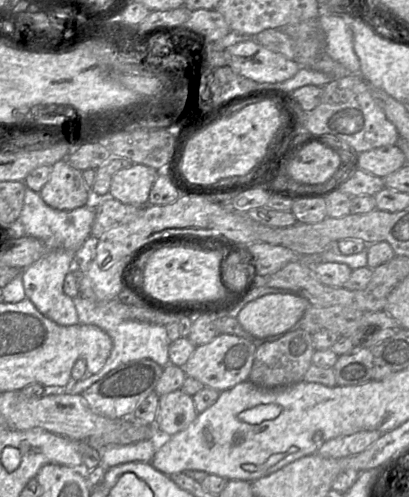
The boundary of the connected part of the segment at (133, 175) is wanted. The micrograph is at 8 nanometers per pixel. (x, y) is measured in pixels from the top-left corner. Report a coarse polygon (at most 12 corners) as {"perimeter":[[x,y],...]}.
{"perimeter":[[143,164],[112,177],[109,196],[145,206],[160,172]]}

